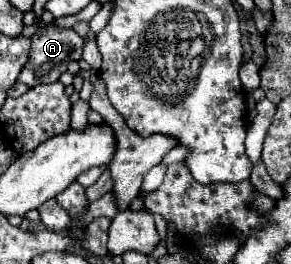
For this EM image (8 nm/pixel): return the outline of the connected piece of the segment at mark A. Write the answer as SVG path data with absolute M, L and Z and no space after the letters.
M41 26L33 36L31 36L31 52L29 52L29 60L23 66L19 80L23 84L27 84L29 88L39 86L39 84L51 84L57 82L59 76L67 70L67 64L73 60L81 58L83 52L83 44L85 40L73 30L73 28L57 28L57 26Z

